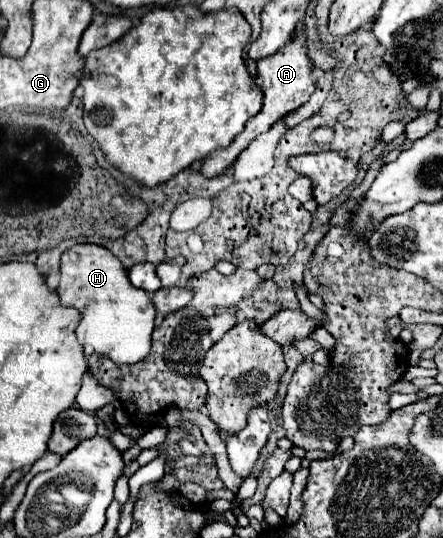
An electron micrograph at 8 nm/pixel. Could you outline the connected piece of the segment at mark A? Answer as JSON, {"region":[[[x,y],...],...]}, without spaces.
{"region":[[[299,25],[299,27],[295,29],[293,41],[291,41],[289,45],[285,45],[285,47],[283,47],[281,51],[277,51],[275,55],[271,55],[271,57],[267,57],[267,59],[261,59],[261,61],[257,63],[257,85],[259,85],[259,89],[263,91],[263,109],[259,111],[257,117],[253,117],[253,119],[245,125],[245,131],[239,133],[239,135],[233,139],[233,143],[231,143],[229,147],[213,151],[213,153],[203,161],[203,165],[201,165],[201,175],[207,177],[207,179],[213,179],[213,177],[225,173],[225,171],[235,163],[235,159],[239,157],[239,153],[245,151],[257,135],[269,131],[269,129],[273,127],[273,123],[277,123],[277,121],[283,119],[287,113],[291,113],[291,111],[295,111],[297,107],[301,107],[303,103],[307,103],[309,97],[311,97],[313,91],[315,91],[315,83],[311,81],[309,71],[311,71],[311,61],[309,61],[309,57],[307,57],[307,45],[305,45],[305,35],[303,35],[303,25]]]}

